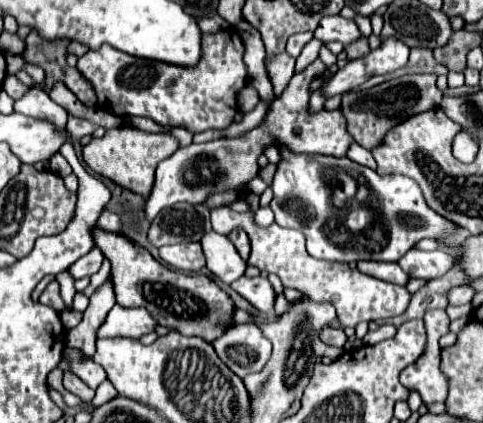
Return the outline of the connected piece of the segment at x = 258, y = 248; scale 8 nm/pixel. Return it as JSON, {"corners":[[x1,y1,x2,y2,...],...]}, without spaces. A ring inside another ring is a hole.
{"corners":[[228,207,212,209,212,229,216,233,228,235,234,227,244,227,246,233,250,235,252,243,250,265,256,265,258,269,268,273,276,273,282,279,284,287,294,287,298,291,308,293,316,301,332,303,338,315,338,323,342,327,356,327,360,321,396,317,404,313,410,303,410,293,406,287,368,277,358,269,350,271,346,263,330,263,310,257,306,253,302,233,294,229,284,229,278,223,272,223,270,227,256,227,254,217,250,213,236,213,230,211]]}

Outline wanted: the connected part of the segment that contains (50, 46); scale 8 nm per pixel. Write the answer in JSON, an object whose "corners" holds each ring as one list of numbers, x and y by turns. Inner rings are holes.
{"corners":[[30,31,30,35,26,37,26,47,22,51,22,59,26,63,38,65,44,69,46,79,44,79,44,93,50,93,52,85,64,79,64,71,66,71,66,45,68,39,56,39,54,43,42,39,40,35,34,35,34,31]]}

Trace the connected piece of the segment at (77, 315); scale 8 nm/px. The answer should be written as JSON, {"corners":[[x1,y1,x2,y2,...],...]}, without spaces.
{"corners":[[76,310,63,311,60,317,62,324,64,325,64,329,67,331,68,329,75,327,78,325,78,323,80,323,83,317,83,313]]}

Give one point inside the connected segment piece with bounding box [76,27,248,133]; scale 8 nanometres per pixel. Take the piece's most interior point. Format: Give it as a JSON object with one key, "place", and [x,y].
{"place":[203,96]}

